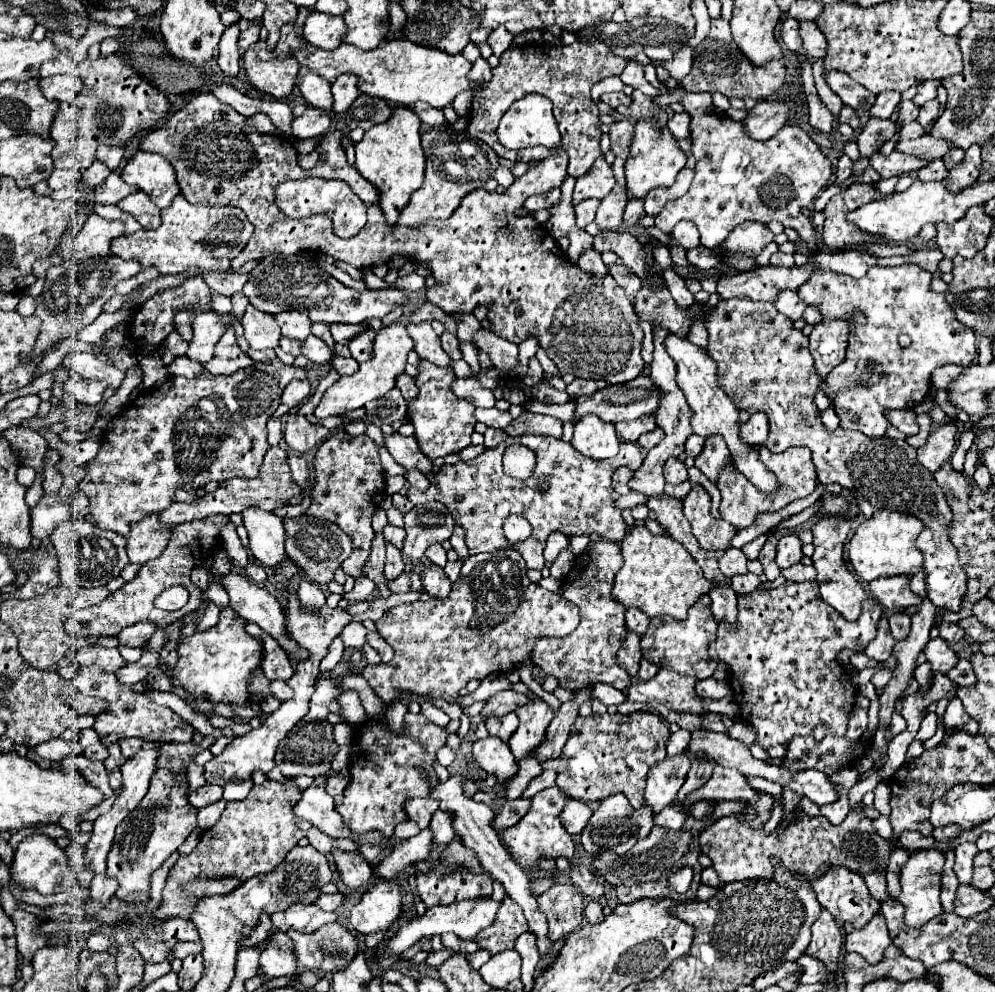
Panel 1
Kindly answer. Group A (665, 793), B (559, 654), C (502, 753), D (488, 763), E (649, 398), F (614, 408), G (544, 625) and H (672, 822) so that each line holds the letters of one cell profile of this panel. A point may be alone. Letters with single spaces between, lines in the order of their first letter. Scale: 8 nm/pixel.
A
B
C D
E F
G
H

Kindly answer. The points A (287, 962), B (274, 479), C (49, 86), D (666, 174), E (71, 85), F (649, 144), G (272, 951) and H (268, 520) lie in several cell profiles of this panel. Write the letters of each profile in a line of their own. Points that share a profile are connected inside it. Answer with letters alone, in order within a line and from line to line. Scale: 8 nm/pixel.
A G
B
C E
D F
H

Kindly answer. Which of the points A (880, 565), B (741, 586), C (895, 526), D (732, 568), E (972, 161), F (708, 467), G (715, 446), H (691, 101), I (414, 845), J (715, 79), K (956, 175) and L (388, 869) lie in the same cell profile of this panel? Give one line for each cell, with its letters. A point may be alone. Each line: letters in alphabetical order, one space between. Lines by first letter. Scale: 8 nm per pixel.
A C
B
D
E K
F G
H
I L
J

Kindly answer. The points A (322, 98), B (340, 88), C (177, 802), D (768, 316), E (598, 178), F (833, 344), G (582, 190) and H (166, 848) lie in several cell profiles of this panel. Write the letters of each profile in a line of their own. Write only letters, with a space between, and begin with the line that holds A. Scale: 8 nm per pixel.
A
B
C H
D
E G
F

